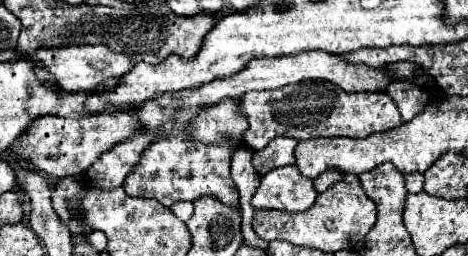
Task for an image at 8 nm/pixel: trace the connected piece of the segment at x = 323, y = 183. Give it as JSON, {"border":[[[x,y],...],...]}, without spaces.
{"border":[[[329,169],[329,173],[321,173],[321,177],[315,179],[315,191],[321,193],[325,189],[329,189],[331,185],[335,185],[337,181],[341,181],[345,177],[345,173],[337,173],[335,169]]]}

